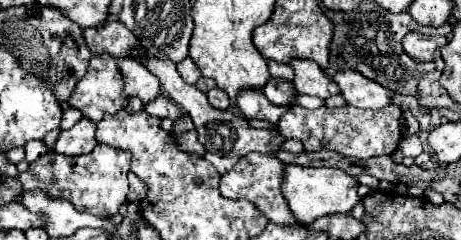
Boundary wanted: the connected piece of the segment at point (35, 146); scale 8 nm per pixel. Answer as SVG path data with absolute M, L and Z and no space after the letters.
M30 140L30 142L24 146L24 150L26 150L26 160L28 160L28 162L34 162L34 160L40 158L44 152L48 152L48 146L46 146L44 140Z

